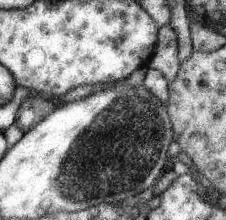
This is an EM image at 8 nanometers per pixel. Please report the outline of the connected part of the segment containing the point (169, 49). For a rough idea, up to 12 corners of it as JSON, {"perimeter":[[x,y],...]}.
{"perimeter":[[159,27],[158,46],[146,64],[172,82],[182,66],[179,35]]}

